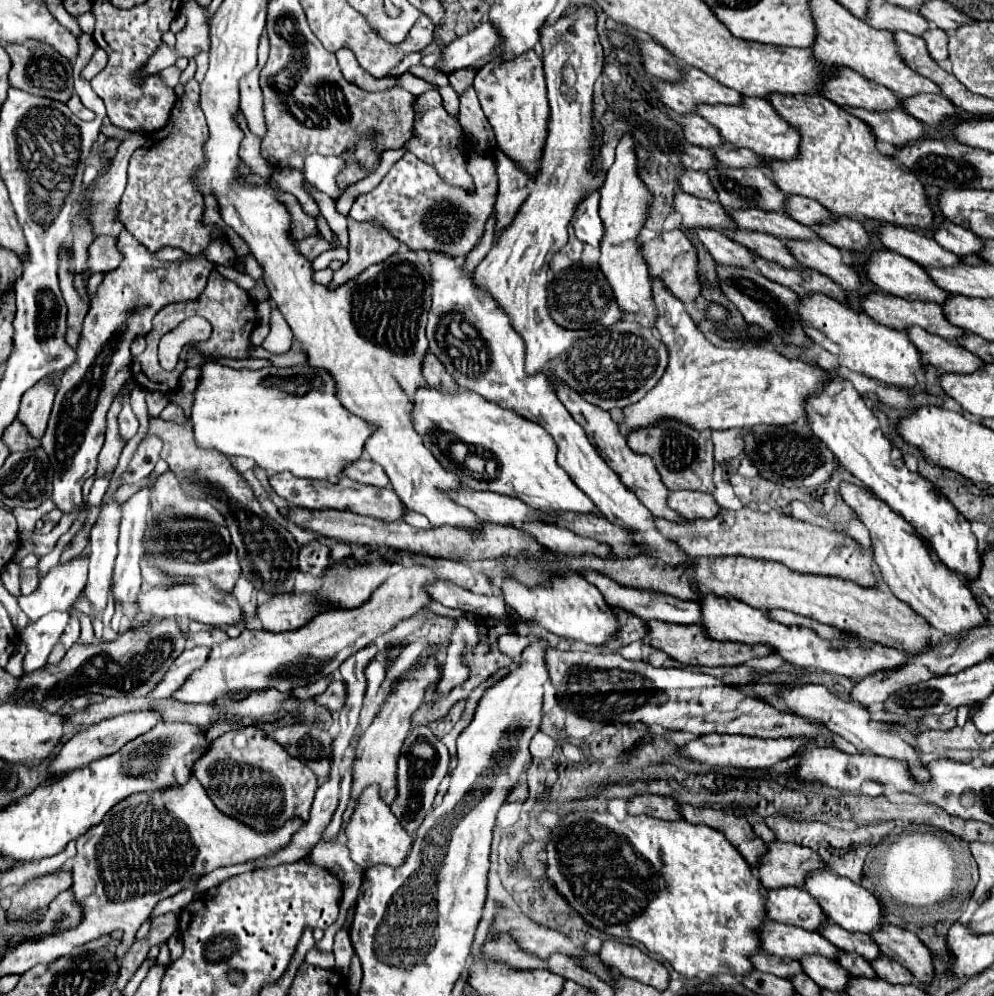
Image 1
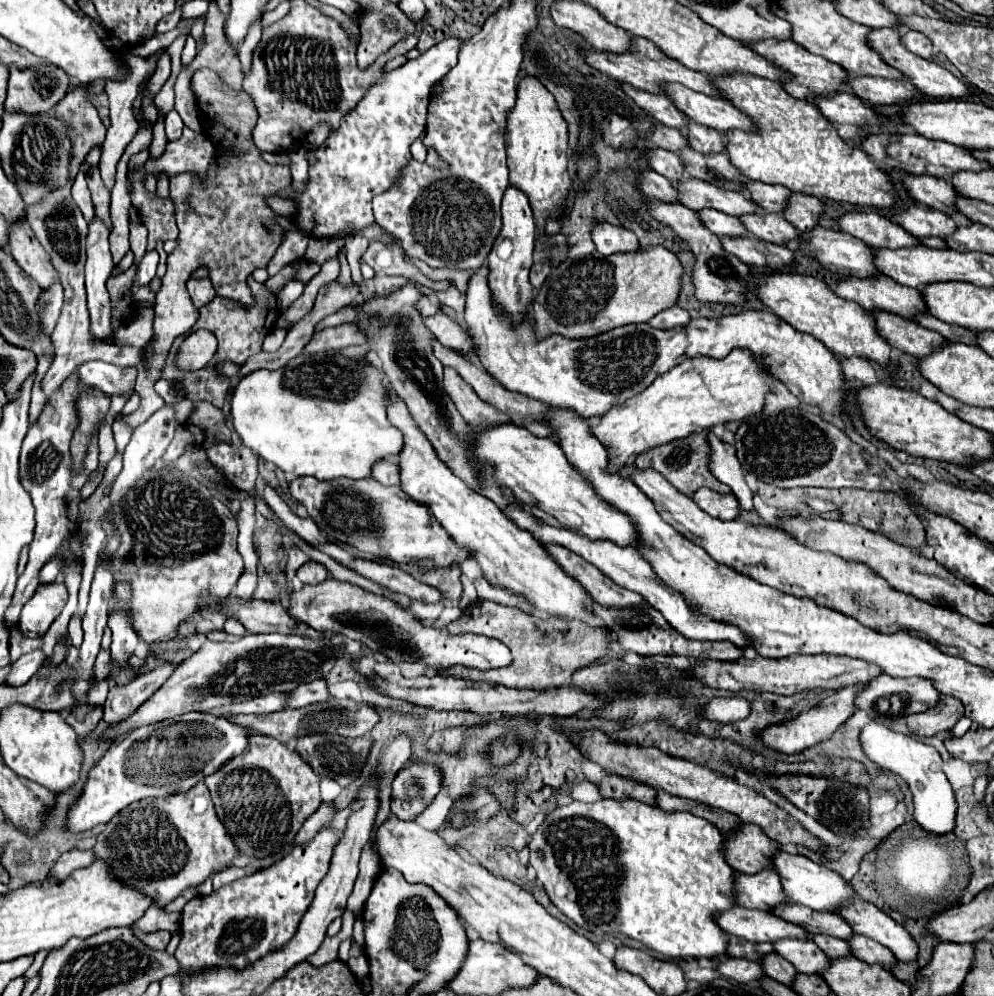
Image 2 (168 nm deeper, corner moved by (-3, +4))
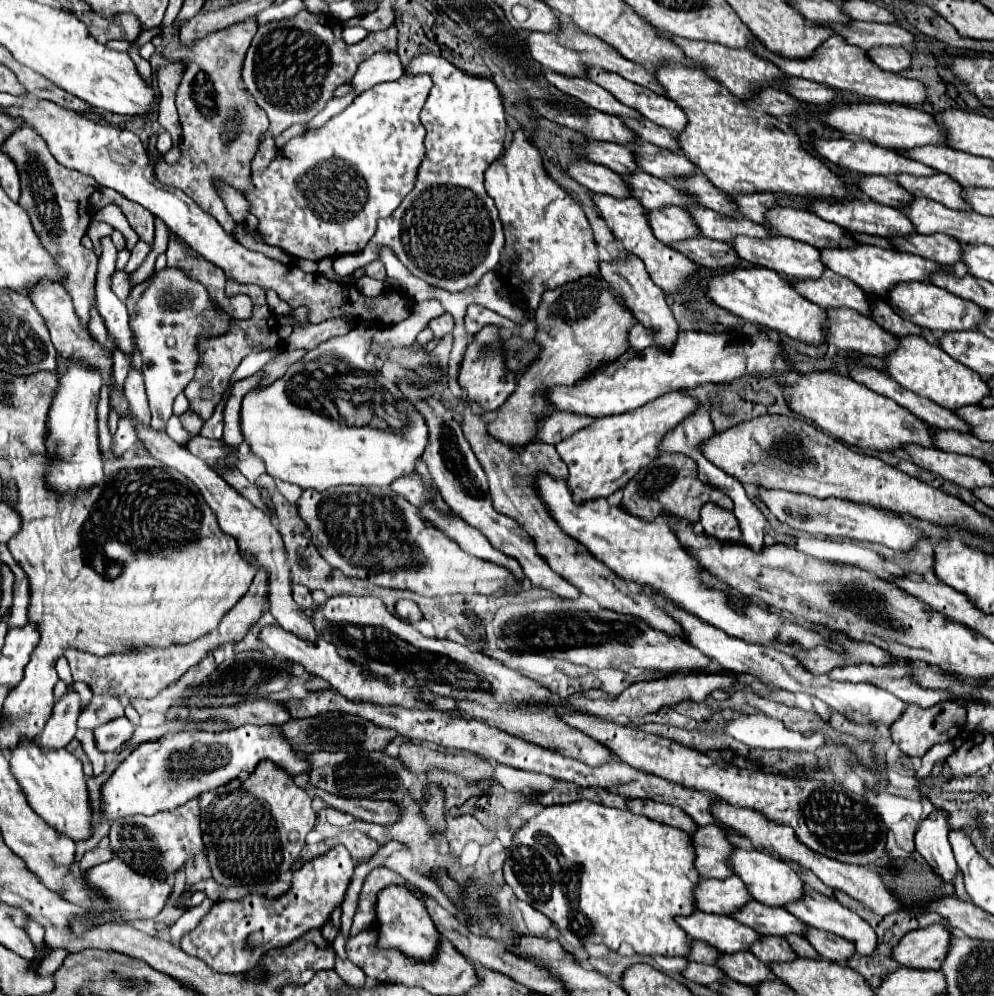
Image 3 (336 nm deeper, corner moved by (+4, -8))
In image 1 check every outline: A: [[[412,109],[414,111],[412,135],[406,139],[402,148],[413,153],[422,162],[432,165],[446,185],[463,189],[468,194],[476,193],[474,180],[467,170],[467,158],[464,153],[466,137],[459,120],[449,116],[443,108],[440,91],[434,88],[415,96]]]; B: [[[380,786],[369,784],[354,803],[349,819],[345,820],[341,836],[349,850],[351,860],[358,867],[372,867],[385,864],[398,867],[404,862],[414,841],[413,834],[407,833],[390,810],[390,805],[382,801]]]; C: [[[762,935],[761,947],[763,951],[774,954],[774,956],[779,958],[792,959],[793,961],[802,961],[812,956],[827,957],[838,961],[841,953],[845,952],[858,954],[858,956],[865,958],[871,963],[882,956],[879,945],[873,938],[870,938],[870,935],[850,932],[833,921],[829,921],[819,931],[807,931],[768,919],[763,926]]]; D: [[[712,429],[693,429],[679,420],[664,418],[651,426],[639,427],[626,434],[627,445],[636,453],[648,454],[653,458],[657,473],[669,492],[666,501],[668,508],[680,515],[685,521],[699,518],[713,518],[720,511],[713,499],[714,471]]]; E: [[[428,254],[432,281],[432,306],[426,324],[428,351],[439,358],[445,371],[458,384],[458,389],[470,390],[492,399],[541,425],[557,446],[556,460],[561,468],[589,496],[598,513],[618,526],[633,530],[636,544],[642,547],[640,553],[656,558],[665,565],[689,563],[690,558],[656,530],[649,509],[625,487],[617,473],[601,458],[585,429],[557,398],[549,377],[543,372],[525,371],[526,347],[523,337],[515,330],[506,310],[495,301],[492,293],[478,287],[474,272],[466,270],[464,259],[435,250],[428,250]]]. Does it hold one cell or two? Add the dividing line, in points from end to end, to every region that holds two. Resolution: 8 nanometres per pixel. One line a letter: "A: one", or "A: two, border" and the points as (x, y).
A: one
B: one
C: two, border (817, 931), (830, 941), (842, 951)
D: two, border (669, 493), (676, 489), (691, 489), (711, 494)
E: one

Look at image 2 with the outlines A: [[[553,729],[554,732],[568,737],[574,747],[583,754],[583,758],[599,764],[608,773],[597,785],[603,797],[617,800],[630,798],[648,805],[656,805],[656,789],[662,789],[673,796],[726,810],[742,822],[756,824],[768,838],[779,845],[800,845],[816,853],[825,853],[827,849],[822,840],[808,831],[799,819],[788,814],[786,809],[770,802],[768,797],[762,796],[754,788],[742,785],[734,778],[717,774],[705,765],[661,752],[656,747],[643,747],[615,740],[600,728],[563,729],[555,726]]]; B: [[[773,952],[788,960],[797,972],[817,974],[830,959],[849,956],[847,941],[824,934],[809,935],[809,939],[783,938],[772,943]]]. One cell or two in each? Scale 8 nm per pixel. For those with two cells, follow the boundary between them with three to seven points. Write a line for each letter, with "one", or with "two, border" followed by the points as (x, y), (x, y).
A: two, border (608, 774), (630, 777), (646, 783), (655, 789)
B: two, border (808, 939), (819, 949), (829, 959)

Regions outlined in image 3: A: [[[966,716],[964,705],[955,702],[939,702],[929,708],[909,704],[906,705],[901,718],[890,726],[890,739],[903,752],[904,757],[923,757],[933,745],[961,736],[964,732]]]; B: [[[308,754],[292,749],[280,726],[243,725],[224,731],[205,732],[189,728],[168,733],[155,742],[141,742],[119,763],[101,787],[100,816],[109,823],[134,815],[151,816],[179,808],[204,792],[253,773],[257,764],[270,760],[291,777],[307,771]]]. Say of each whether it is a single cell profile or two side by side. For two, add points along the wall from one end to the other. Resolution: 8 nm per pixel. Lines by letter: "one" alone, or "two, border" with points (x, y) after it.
A: one
B: one

